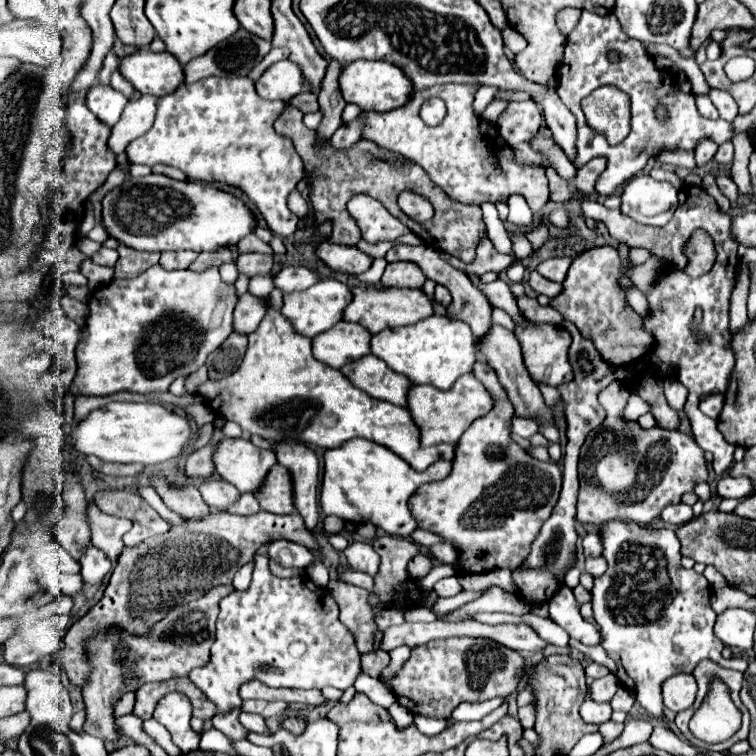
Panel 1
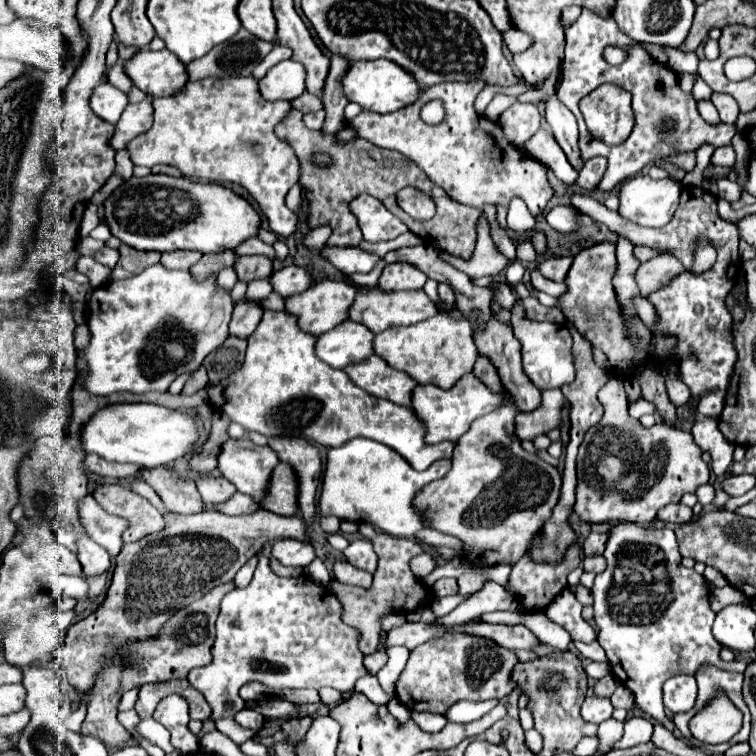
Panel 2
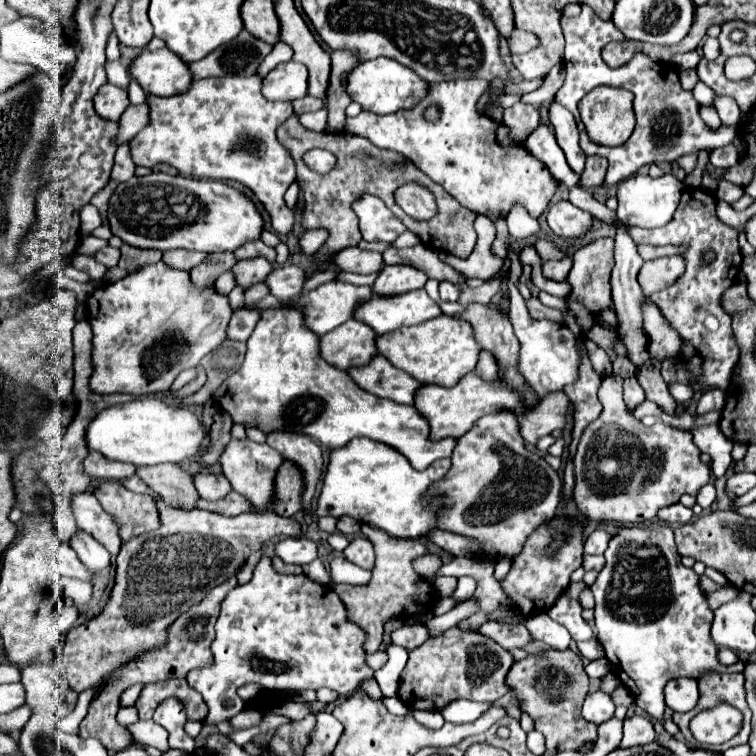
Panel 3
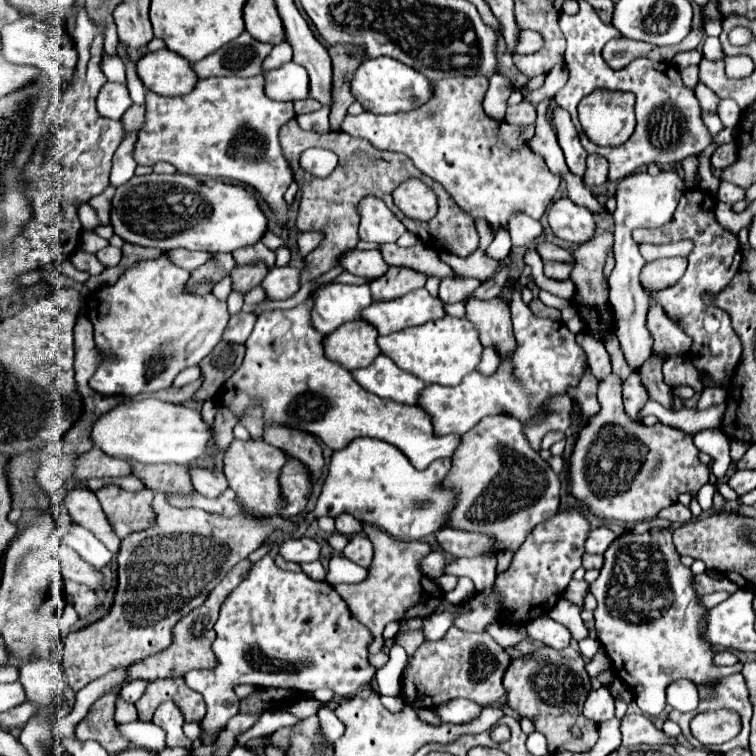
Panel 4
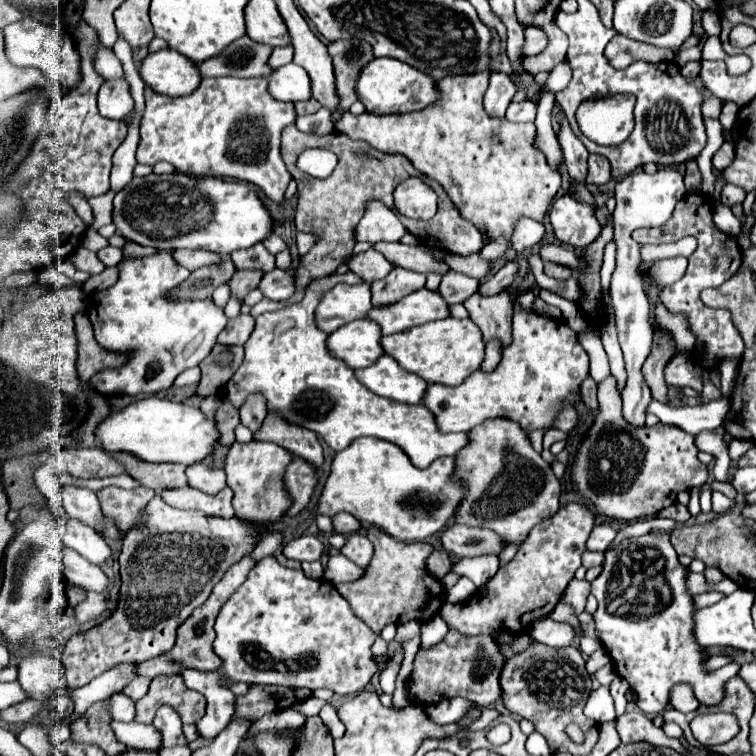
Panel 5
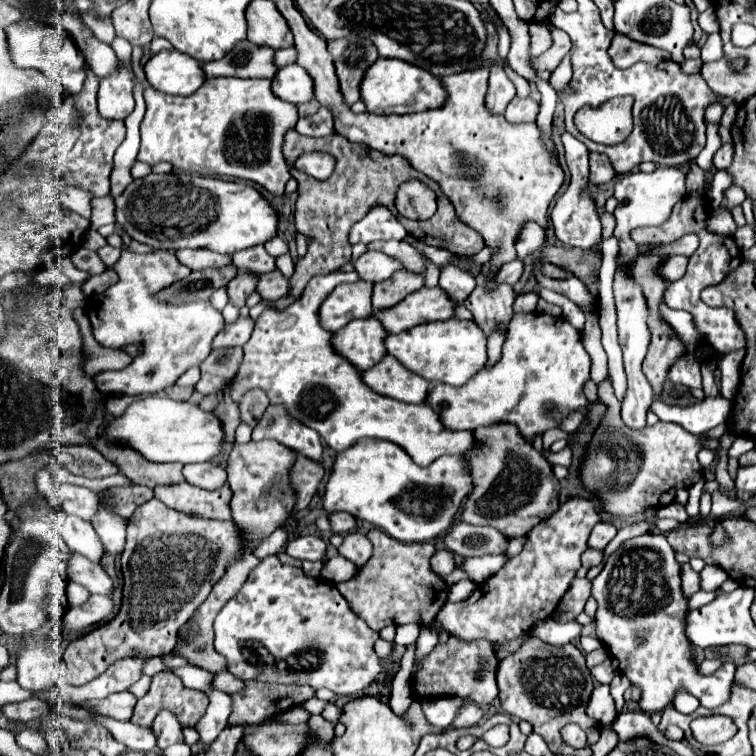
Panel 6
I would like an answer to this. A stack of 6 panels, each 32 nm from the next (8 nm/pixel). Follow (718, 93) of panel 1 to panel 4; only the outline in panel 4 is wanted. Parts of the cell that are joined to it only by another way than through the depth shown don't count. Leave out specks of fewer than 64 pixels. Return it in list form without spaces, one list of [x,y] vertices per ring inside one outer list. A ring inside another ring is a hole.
[[[722,98],[718,102],[718,116],[720,116],[720,120],[722,120],[722,124],[726,128],[734,128],[738,124],[738,120],[740,120],[740,108],[738,108],[738,104],[734,100]]]

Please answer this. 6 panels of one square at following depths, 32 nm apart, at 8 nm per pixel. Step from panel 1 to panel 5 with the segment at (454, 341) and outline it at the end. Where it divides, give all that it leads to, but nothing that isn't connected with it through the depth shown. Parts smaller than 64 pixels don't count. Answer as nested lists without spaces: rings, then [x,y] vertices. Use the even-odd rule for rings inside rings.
[[[448,316],[448,320],[436,320],[422,326],[414,326],[390,336],[380,338],[382,350],[392,356],[404,370],[418,374],[428,384],[446,384],[458,386],[468,374],[478,370],[484,360],[484,342],[482,334],[472,320],[458,320]]]

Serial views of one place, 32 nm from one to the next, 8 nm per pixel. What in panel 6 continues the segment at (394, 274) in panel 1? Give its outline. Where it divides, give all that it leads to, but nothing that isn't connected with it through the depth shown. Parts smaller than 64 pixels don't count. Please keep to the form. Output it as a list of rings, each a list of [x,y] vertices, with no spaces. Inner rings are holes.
[[[408,270],[396,272],[396,276],[390,276],[388,280],[374,284],[372,306],[374,310],[390,308],[392,304],[398,304],[400,300],[404,300],[408,294],[416,292],[422,286],[424,286],[424,274],[414,274]]]

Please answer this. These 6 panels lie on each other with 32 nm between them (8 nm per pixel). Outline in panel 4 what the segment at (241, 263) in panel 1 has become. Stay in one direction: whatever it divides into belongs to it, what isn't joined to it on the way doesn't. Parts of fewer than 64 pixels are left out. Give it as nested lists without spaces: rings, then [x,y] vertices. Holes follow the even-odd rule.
[[[258,260],[258,262],[254,262],[254,264],[234,266],[234,270],[232,270],[234,288],[240,290],[242,294],[248,292],[248,290],[252,290],[254,286],[258,286],[258,284],[264,280],[264,276],[268,274],[268,270],[270,270],[270,268],[268,268],[262,260]]]

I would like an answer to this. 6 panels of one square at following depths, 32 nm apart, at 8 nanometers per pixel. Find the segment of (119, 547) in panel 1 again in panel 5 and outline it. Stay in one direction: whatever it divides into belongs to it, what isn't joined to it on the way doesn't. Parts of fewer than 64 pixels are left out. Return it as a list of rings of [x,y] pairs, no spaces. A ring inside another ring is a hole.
[[[62,486],[62,498],[64,498],[64,508],[68,516],[88,524],[100,534],[100,528],[104,528],[104,522],[102,522],[104,514],[92,490],[78,488],[78,486]]]

